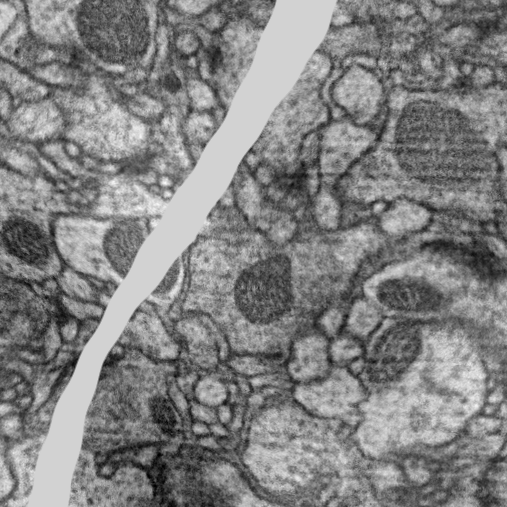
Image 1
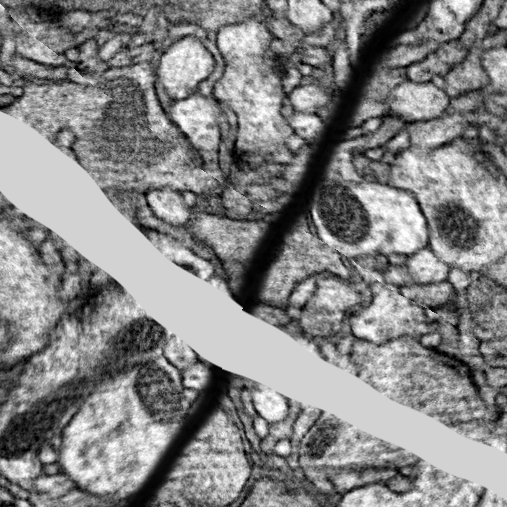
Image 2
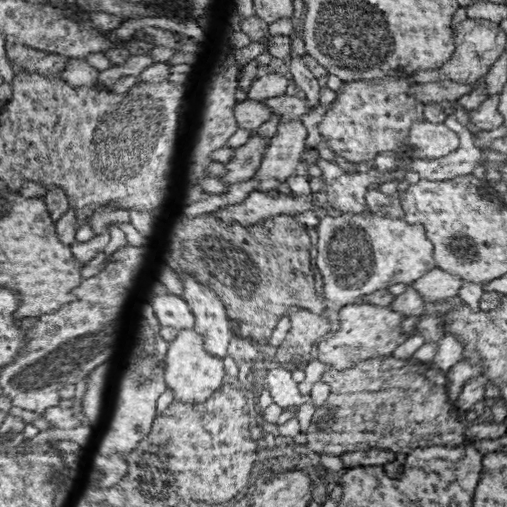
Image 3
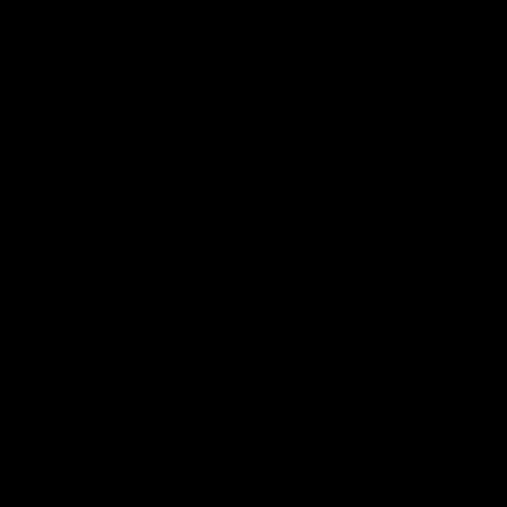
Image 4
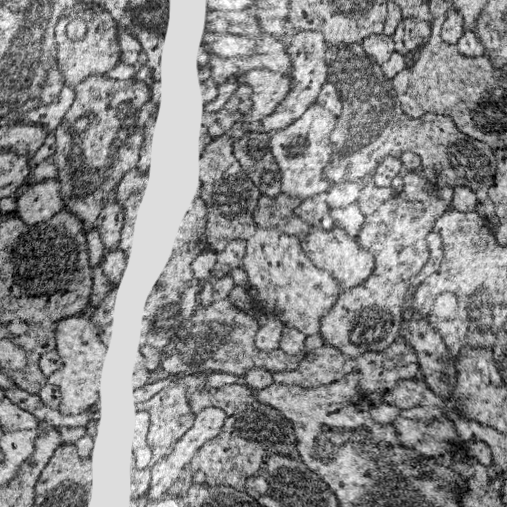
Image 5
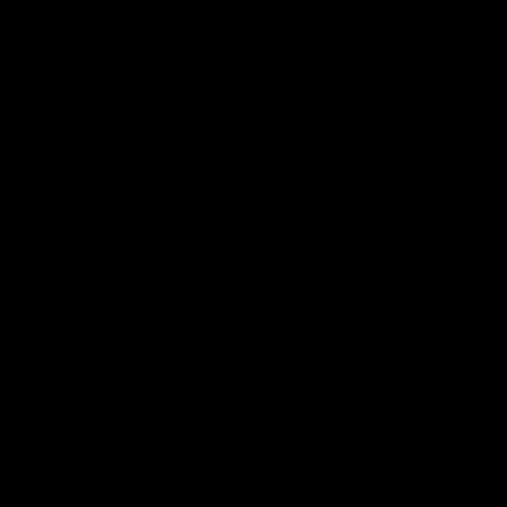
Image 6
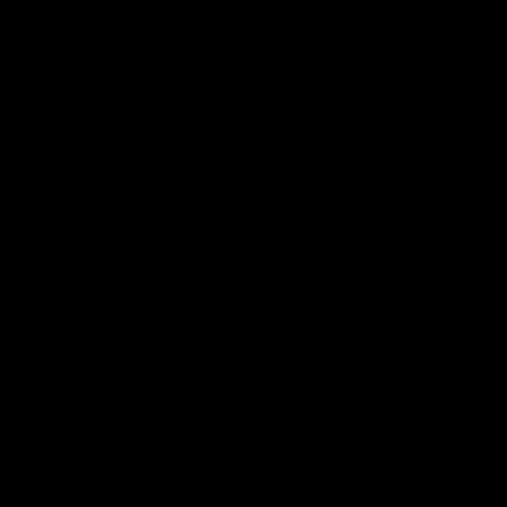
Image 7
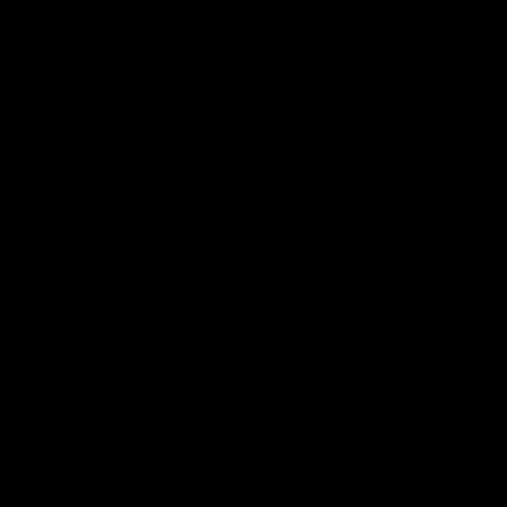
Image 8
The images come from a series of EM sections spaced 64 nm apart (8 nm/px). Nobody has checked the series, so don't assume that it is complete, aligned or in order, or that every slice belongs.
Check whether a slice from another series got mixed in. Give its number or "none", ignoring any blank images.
5

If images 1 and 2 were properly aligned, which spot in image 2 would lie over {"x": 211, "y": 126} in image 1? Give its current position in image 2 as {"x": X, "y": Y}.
{"x": 298, "y": 125}

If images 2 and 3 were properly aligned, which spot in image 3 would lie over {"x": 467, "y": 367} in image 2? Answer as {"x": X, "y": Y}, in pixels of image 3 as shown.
{"x": 445, "y": 377}

